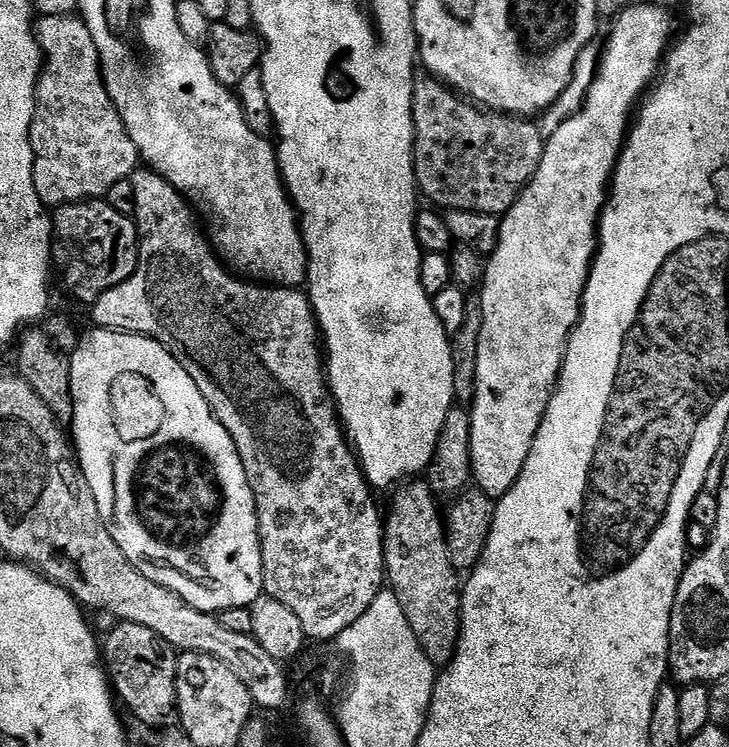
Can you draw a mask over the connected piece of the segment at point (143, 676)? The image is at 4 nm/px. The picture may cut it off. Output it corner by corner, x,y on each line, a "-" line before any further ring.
120,622
102,640
102,662
106,667
108,679
115,695
118,697
119,703
123,707
125,704
136,715
138,723
149,724
152,728
160,728
159,730
167,729
171,725
168,723
171,720
173,723
178,716
178,709
176,707
177,659
178,653
175,648
170,646
170,642
166,642
166,638
158,638
158,634
154,634
154,630
146,630
146,626

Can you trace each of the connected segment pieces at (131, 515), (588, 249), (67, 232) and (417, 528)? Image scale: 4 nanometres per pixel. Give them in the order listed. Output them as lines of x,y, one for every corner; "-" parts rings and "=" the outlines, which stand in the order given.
96,328
85,340
83,337
79,341
77,350
72,355
72,405
74,414
70,425
70,436
74,441
74,455
94,494
94,502
98,502
98,514
106,530
110,530
114,542
118,542
118,550
122,550
122,554
126,554
126,558
142,574
146,574
150,582
158,582
158,586
166,586
166,590
178,594
198,610
219,614
228,608
251,608
253,602
264,592
262,546
254,494
250,490
250,482
246,478
242,458
238,458
236,444
230,438
226,426
218,422
206,398
202,398
202,390
198,390
194,378
186,374
186,370
177,362
174,354
170,354
170,350
166,350
157,340
151,340
148,336
137,336
134,332
111,332
109,328
=
656,2
635,4
625,8
619,16
615,17
613,24
616,25
613,26
612,33
608,36
608,45
603,45
599,67
596,69
593,84
585,96
584,104
568,121
562,122
562,126
555,131
554,136
546,141
538,170
533,174
532,179
525,184
523,192
514,202
512,209
504,213
500,221
500,241
486,260
484,282
478,292
481,300
482,328
481,338
478,340
476,396
470,405
470,415
472,417
472,475
474,484
475,487
481,488
493,498
505,496
511,490
518,474
522,474
526,458
534,446
534,438
544,420
544,412
552,400
560,368
564,365
564,350
568,347
568,337
572,335
576,323
580,320
580,303
584,301
584,286
588,281
588,271
592,268
593,258
596,257
600,214
604,210
604,202
610,191
612,171
616,169
620,149
623,148
630,131
630,121
633,119
634,109
657,79
662,68
662,61
670,47
668,35
672,32
672,24
668,21
669,9
660,7
=
107,199
81,200
78,204
62,204
51,213
52,218
52,259
55,271
64,275
64,284
72,291
76,300
81,300
85,306
95,304
106,290
114,290
126,278
134,274
140,261
140,234
136,230
133,217
118,214
114,206
108,204
=
420,478
401,483
392,494
388,512
386,508
386,515
383,517
386,580
390,585
390,590
402,605
402,614
406,614
406,622
410,622
410,630
414,630
414,638
418,638
426,658
430,658
430,662
434,665
447,666
456,657
456,647
460,641
462,580
456,567
450,562
448,543
444,541
446,531
444,516
441,508
439,510
436,506
438,497
432,491
432,487

